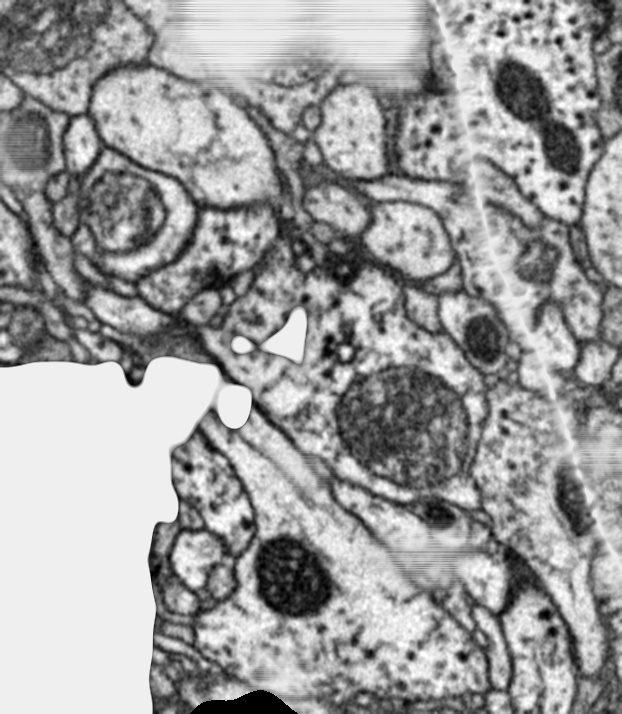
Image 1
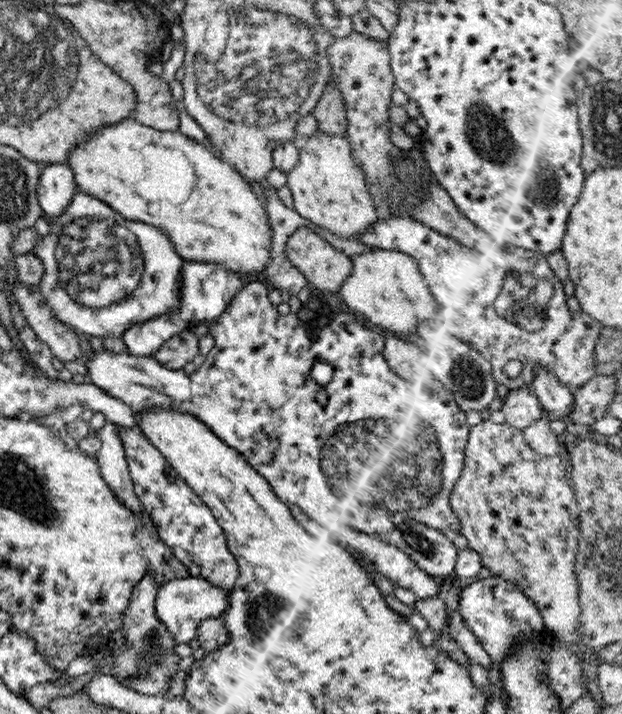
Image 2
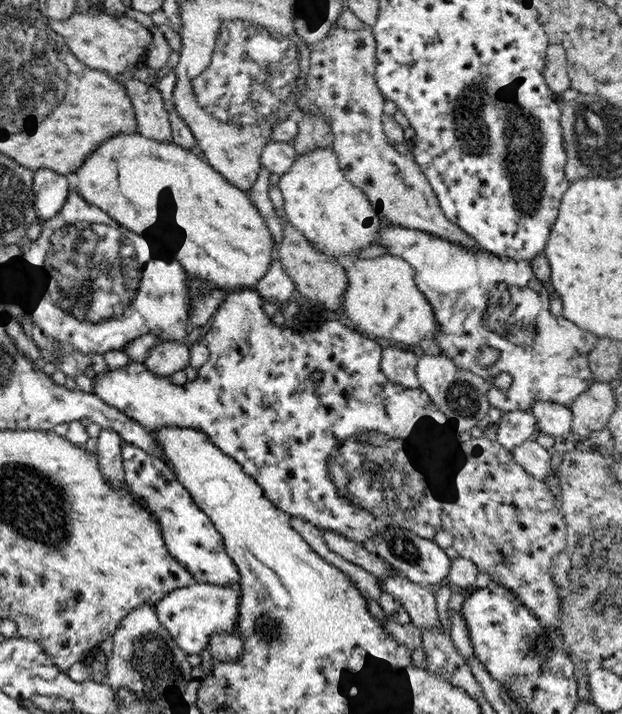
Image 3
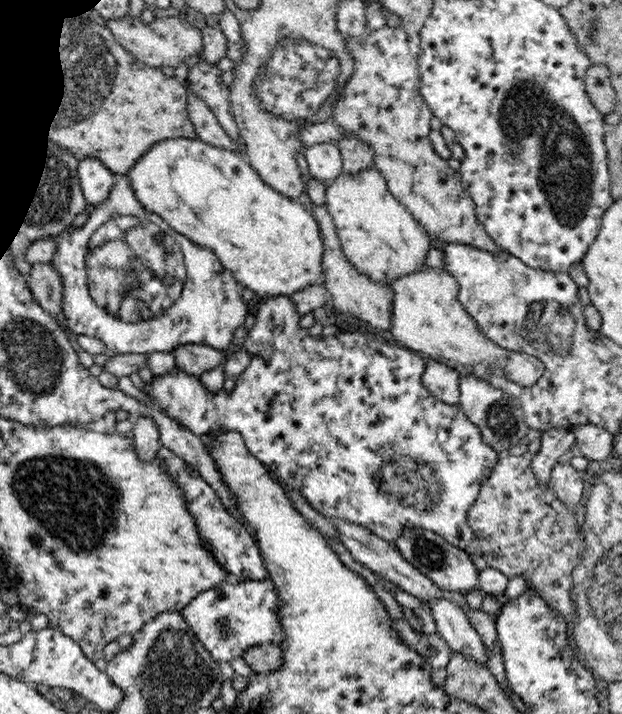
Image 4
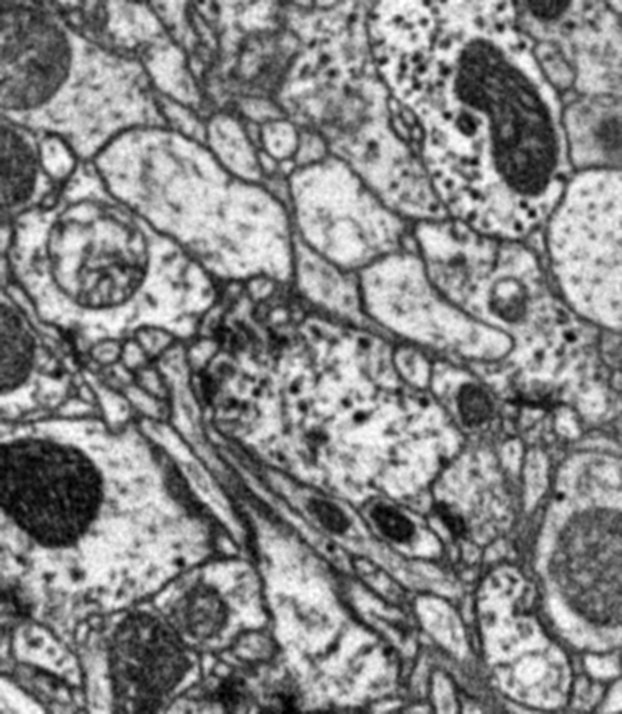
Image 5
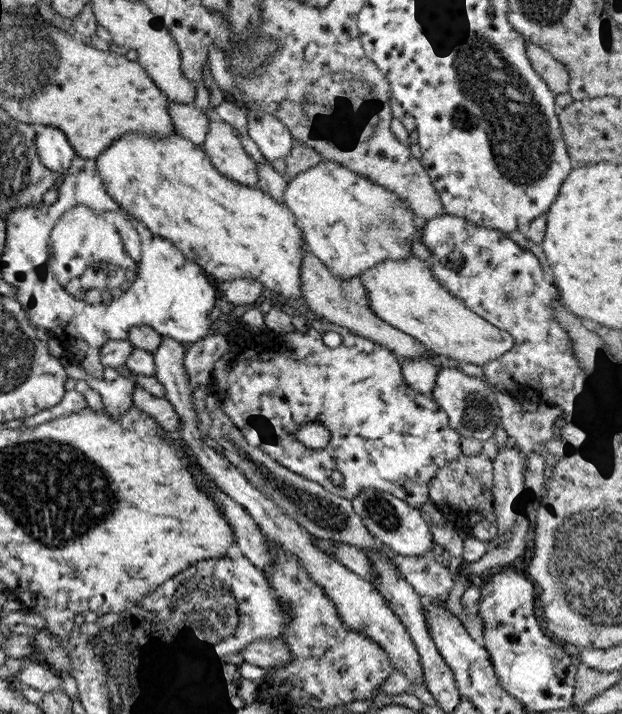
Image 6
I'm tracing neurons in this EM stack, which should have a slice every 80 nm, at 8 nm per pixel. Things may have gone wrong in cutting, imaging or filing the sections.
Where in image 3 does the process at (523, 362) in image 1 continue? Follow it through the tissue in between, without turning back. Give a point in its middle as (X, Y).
(514, 428)

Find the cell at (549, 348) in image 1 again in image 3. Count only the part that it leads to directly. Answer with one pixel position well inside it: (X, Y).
(554, 420)

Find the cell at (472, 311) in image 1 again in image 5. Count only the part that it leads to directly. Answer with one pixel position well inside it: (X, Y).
(472, 405)

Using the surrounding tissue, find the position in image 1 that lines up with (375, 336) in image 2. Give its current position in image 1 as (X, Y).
(397, 291)

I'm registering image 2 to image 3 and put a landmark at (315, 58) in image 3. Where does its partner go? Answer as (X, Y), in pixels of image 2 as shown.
(324, 53)

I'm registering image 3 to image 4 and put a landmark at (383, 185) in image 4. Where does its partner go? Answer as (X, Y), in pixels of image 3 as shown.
(336, 176)

